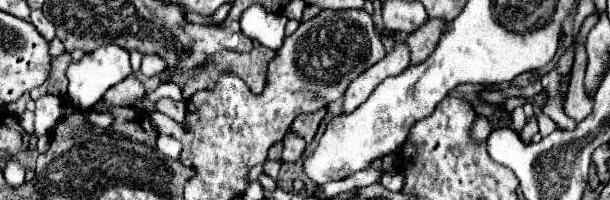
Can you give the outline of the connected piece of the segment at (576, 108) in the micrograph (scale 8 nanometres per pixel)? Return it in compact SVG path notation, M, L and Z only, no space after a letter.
M577 47L573 71L571 71L571 81L569 81L569 91L567 91L567 101L565 101L567 115L573 117L577 123L587 117L593 109L593 99L591 99L591 95L587 95L587 91L583 87L585 65L587 65L585 47Z

